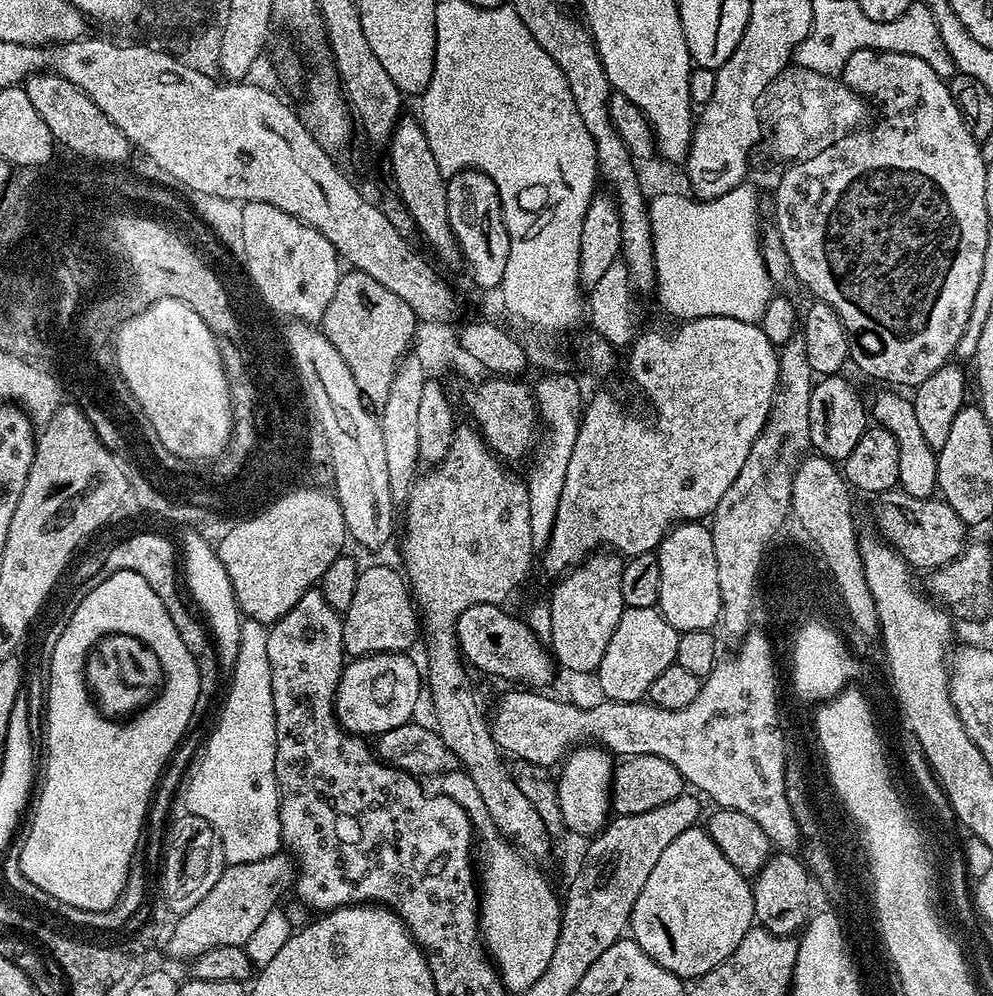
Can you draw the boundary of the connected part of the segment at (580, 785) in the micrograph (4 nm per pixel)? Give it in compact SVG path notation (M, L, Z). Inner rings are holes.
M581 746L568 753L558 771L560 776L558 772L556 790L565 829L569 833L577 832L580 836L586 836L585 838L596 836L610 820L613 757L599 746Z

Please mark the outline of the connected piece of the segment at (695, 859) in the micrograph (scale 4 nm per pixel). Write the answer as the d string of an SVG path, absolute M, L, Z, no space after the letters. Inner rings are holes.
M693 826L662 850L662 858L658 858L634 902L630 936L670 974L699 978L734 954L755 920L749 877L726 862L707 830Z

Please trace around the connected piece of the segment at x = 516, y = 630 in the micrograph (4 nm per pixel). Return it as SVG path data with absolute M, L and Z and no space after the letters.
M479 604L462 610L456 623L456 642L467 663L488 676L517 680L517 685L540 690L552 680L554 660L542 640L528 628L520 616L511 616L498 604Z

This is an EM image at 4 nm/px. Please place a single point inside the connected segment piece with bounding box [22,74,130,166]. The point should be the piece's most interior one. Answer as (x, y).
(70, 115)

